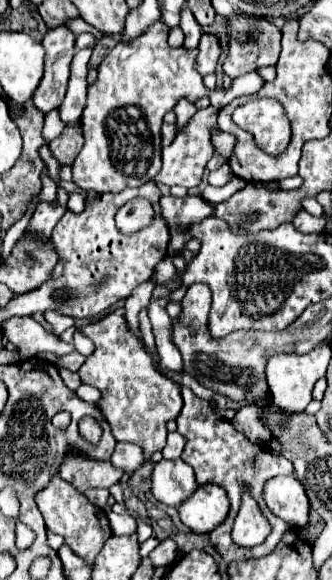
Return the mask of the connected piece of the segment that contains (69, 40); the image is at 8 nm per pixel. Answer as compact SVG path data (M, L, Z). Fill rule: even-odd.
M68 27L50 29L42 39L42 47L46 47L46 67L42 83L34 93L34 107L42 113L58 109L66 97L74 43L76 35Z

